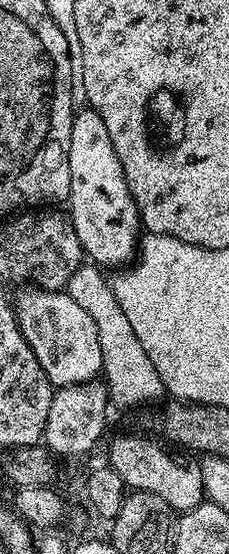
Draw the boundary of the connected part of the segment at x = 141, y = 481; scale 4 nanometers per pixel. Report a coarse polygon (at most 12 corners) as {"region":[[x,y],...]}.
{"region":[[124,433],[107,464],[172,511],[206,498],[200,461]]}

